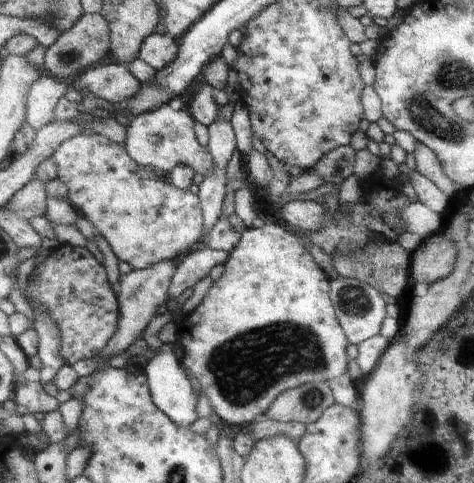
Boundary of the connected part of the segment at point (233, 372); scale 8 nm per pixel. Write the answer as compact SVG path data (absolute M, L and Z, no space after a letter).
M277 222L265 223L262 227L256 229L248 228L243 234L241 244L230 252L229 260L224 264L225 272L219 280L214 280L208 292L200 304L190 313L185 315L185 320L180 322L179 334L181 340L178 344L184 353L184 363L187 373L191 373L197 380L202 390L209 398L212 410L225 422L229 424L249 424L254 423L265 417L266 412L271 408L271 404L283 394L286 390L296 389L304 384L314 382L327 382L329 379L337 378L347 372L349 368L349 338L346 331L343 330L339 322L338 315L332 301L331 278L329 274L323 271L309 250L302 246L291 231L288 231L283 225Z

